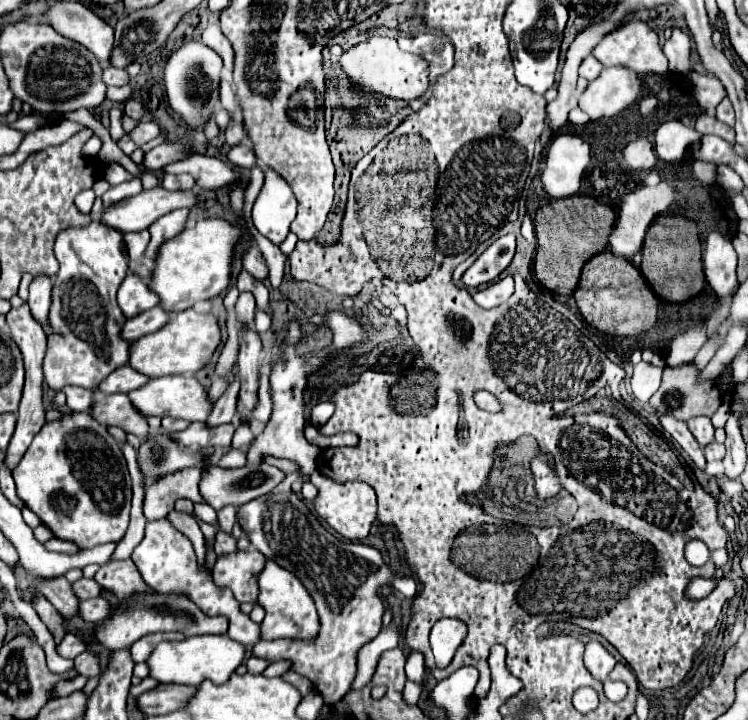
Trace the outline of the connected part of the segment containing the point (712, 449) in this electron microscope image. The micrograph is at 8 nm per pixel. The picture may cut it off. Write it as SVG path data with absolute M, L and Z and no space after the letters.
M712 442L708 448L704 448L704 454L706 454L706 461L714 462L714 460L722 460L725 456L725 446L718 444L718 442Z

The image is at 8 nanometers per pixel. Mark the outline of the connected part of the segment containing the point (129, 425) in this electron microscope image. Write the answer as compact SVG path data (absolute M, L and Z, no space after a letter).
M100 394L94 398L92 406L94 418L104 426L120 426L124 432L136 434L140 440L148 434L146 416L140 414L130 402L128 394Z

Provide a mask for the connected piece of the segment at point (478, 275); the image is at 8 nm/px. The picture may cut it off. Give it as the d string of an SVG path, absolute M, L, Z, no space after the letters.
M506 234L502 238L498 238L488 250L484 250L480 254L480 258L464 272L462 276L462 284L468 288L478 288L482 284L492 282L494 278L498 278L508 264L514 258L514 250L516 250L516 236L514 234Z

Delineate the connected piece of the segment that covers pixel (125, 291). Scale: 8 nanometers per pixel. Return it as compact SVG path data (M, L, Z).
M128 274L118 290L118 306L132 318L160 304L160 298L148 288L148 284L138 274Z

